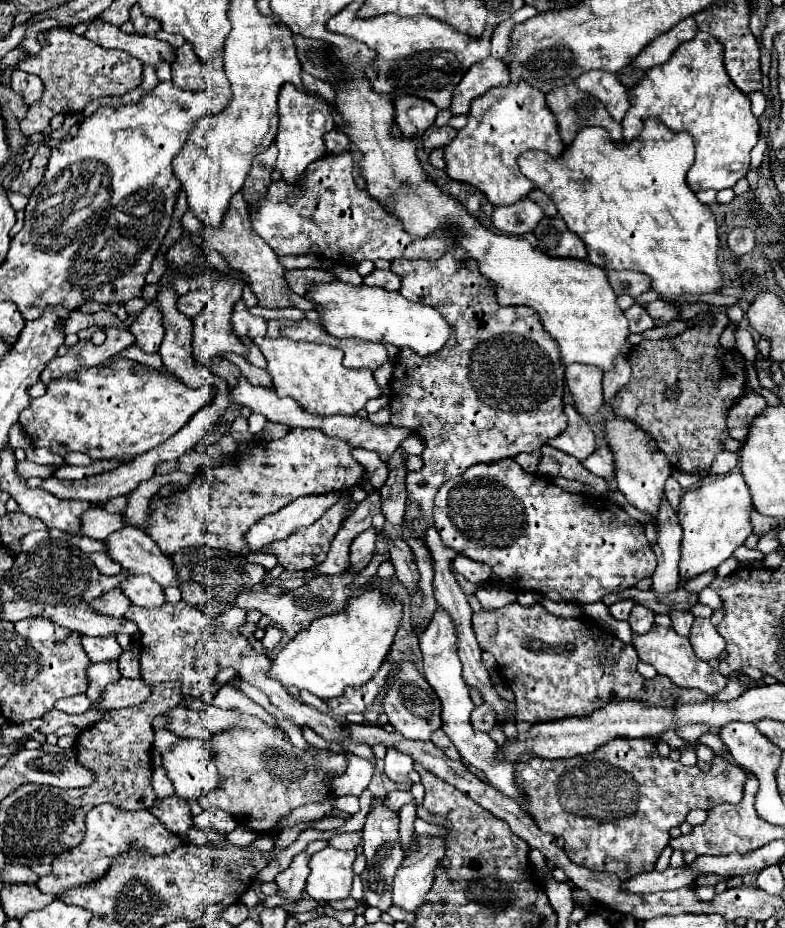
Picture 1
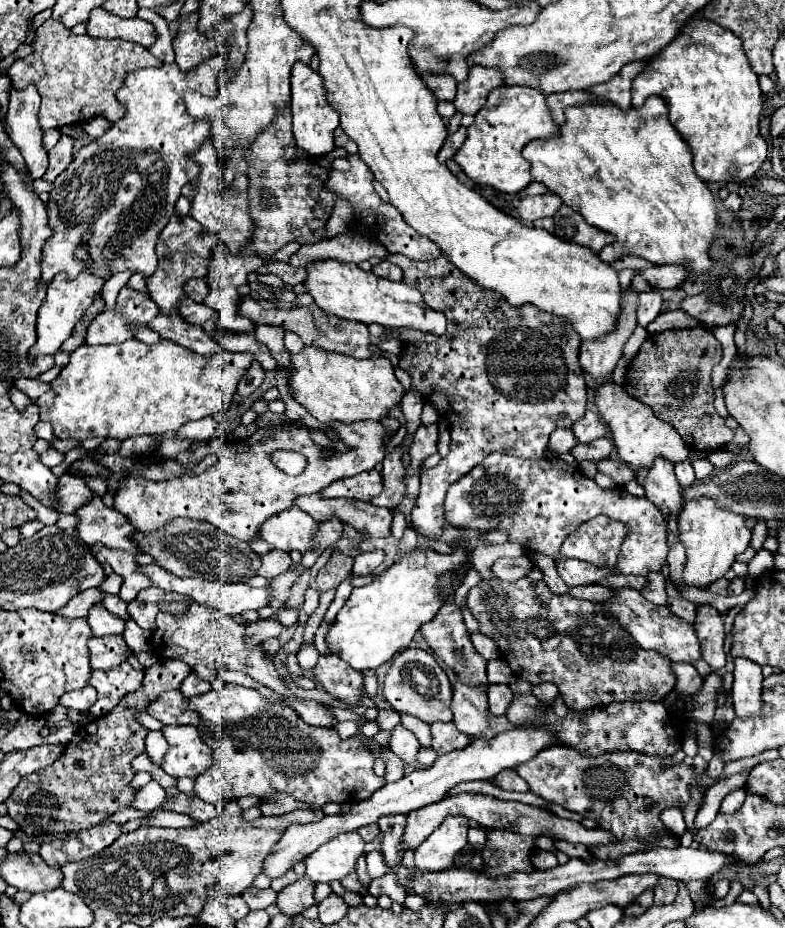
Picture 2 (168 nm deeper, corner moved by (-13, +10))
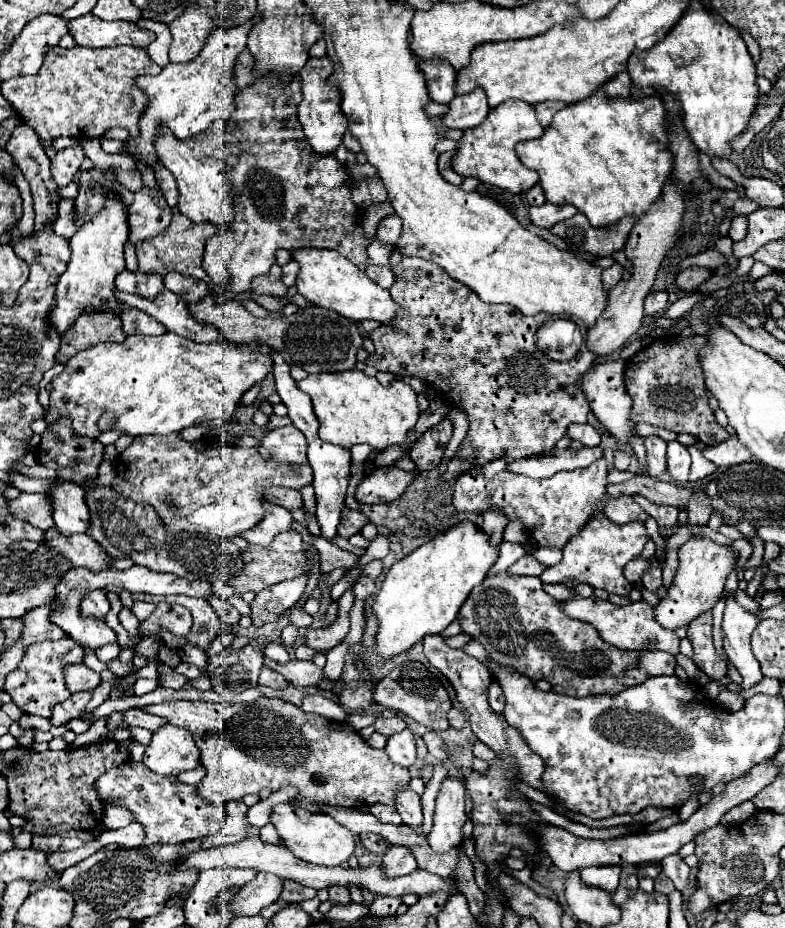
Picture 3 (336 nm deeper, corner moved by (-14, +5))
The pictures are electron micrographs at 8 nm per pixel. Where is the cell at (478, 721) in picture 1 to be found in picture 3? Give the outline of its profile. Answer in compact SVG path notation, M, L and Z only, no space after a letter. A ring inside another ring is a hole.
M492 682L488 686L488 702L490 702L494 712L502 714L502 710L504 710L504 690L502 690L502 686L498 682Z

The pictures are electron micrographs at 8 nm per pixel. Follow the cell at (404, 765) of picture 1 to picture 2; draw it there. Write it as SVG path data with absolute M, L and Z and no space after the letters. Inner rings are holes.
M401 723L391 731L389 749L391 749L399 759L403 759L407 765L415 765L419 747L421 747L421 745L419 745L417 737L415 737L409 729L405 729Z

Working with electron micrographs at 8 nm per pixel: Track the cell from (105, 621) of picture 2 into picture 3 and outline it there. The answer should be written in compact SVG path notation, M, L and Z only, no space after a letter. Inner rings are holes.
M92 590L84 596L82 604L80 604L80 612L84 614L84 618L98 618L104 620L106 614L110 610L110 604L106 600L104 590Z

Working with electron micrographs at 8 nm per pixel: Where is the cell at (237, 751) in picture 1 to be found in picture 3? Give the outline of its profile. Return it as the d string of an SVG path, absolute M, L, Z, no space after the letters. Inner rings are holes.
M258 698L256 702L252 704L226 704L226 702L184 702L184 700L178 700L178 702L164 702L164 704L152 704L148 706L148 710L152 714L158 714L158 716L164 716L168 718L170 724L176 724L180 728L186 728L192 732L194 736L194 742L196 746L200 748L202 752L202 766L206 768L206 776L202 778L202 782L196 786L198 788L198 794L204 802L208 804L226 804L230 800L242 800L246 794L258 794L262 788L268 788L270 792L276 792L280 788L296 788L298 790L298 800L302 802L308 802L308 804L328 804L328 806L344 806L344 808L364 808L364 806L372 806L372 804L392 804L392 794L396 794L396 786L408 786L410 782L410 772L408 768L404 766L398 766L398 764L392 764L386 750L376 750L372 746L368 746L362 736L358 736L358 732L346 724L346 722L336 722L336 720L328 720L324 716L318 716L318 714L306 714L304 710L300 710L298 706L292 706L280 698Z

